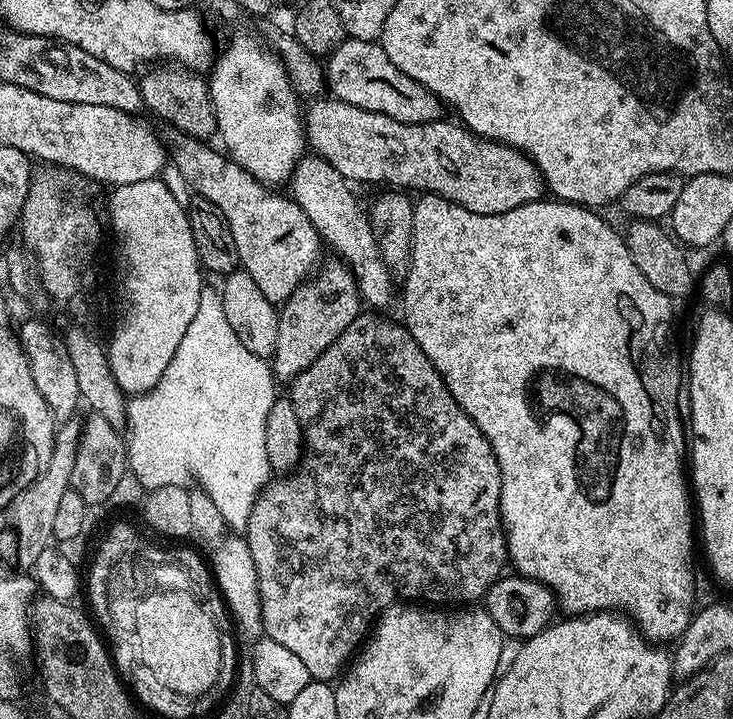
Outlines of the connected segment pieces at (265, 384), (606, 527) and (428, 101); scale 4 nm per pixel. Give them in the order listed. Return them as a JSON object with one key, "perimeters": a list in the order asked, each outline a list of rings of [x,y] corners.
{"perimeters":[[[[212,286],[204,287],[198,302],[198,314],[194,314],[194,322],[190,322],[186,334],[182,334],[182,342],[178,342],[178,350],[174,350],[174,358],[170,358],[166,374],[162,374],[155,388],[128,400],[126,447],[131,475],[136,475],[144,490],[184,486],[193,476],[210,502],[218,506],[229,529],[247,529],[254,502],[270,480],[266,458],[266,418],[278,399],[276,387],[278,381],[272,375],[269,361],[263,356],[250,354],[250,350],[238,342],[238,334],[230,330],[221,293],[217,289],[215,292]]],[[[424,194],[413,203],[414,210],[414,230],[412,231],[412,253],[410,254],[410,266],[408,273],[402,277],[404,284],[404,317],[403,323],[406,325],[408,333],[414,338],[417,347],[430,358],[434,370],[446,382],[454,402],[464,413],[475,422],[478,430],[490,442],[494,450],[494,458],[498,458],[498,466],[502,474],[502,494],[500,495],[500,522],[504,526],[504,535],[508,539],[508,558],[511,567],[519,575],[537,580],[545,584],[556,596],[556,603],[559,611],[572,616],[583,616],[593,612],[614,612],[623,614],[632,621],[635,627],[640,629],[641,634],[646,639],[653,642],[675,642],[686,630],[686,626],[692,621],[696,604],[696,576],[692,573],[692,532],[694,536],[694,508],[690,503],[690,484],[686,479],[686,424],[680,421],[680,408],[676,403],[681,403],[682,388],[676,383],[679,378],[681,381],[682,372],[672,368],[672,344],[664,335],[672,328],[672,308],[670,297],[654,290],[646,278],[642,278],[642,270],[634,266],[634,258],[630,258],[630,250],[626,246],[623,235],[619,231],[615,232],[606,221],[603,220],[599,211],[585,208],[578,204],[566,204],[562,200],[555,198],[541,198],[518,206],[514,210],[506,210],[502,214],[474,214],[454,202],[450,202],[441,196]]],[[[346,38],[335,50],[328,53],[323,65],[326,88],[335,99],[346,102],[350,106],[358,106],[362,110],[370,110],[374,114],[386,114],[386,118],[394,118],[394,122],[407,124],[429,124],[441,119],[446,112],[445,105],[430,90],[426,90],[414,78],[402,74],[390,58],[386,58],[386,50],[375,40],[353,40]]]]}

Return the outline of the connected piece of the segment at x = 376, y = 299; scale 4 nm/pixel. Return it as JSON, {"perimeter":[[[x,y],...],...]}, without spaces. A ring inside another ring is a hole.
{"perimeter":[[[305,154],[300,157],[296,169],[292,171],[290,187],[291,199],[308,215],[321,241],[327,247],[329,244],[340,255],[337,257],[347,264],[354,274],[361,301],[367,307],[369,304],[372,307],[369,309],[372,310],[386,307],[392,300],[394,277],[389,272],[386,262],[382,262],[372,224],[368,221],[365,211],[362,208],[360,210],[360,204],[352,193],[353,185],[345,180],[342,174],[338,174],[338,170],[330,166],[330,162],[315,154]]]}

